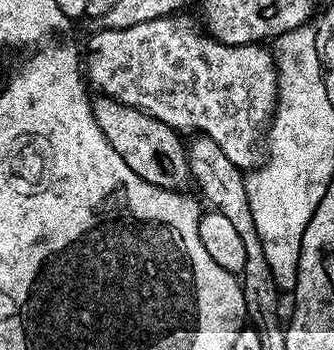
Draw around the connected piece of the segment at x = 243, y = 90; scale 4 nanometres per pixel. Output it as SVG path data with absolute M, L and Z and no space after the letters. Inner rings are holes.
M185 17L143 21L139 25L131 25L131 29L94 30L94 35L89 39L89 56L86 54L83 59L88 82L92 86L94 83L102 96L138 107L178 133L191 131L206 135L227 153L237 167L256 168L263 159L262 144L260 147L257 142L260 139L262 142L263 128L272 120L273 111L277 108L274 52L270 48L268 51L268 46L252 43L223 45L200 26L193 27L191 20L181 18Z

